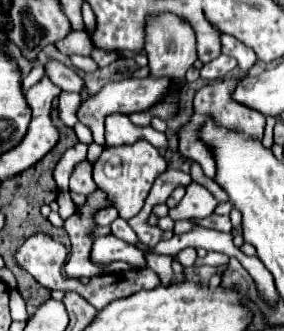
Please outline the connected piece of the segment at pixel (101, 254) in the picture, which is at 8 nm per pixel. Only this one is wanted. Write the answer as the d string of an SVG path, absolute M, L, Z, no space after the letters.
M114 235L94 239L90 255L92 255L92 263L98 263L98 267L102 269L106 269L114 261L126 261L132 263L134 267L146 267L144 253Z

